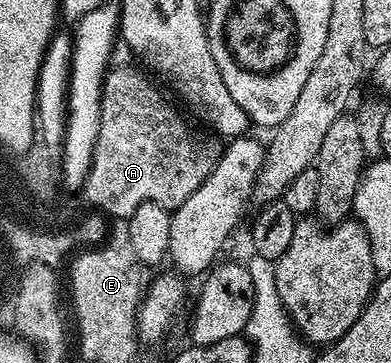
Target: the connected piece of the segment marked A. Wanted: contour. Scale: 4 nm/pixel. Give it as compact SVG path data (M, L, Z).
M120 65L109 68L104 77L101 127L82 197L112 219L128 218L147 201L175 211L202 187L216 166L218 149L196 137L183 115L164 98L157 82L144 73Z

